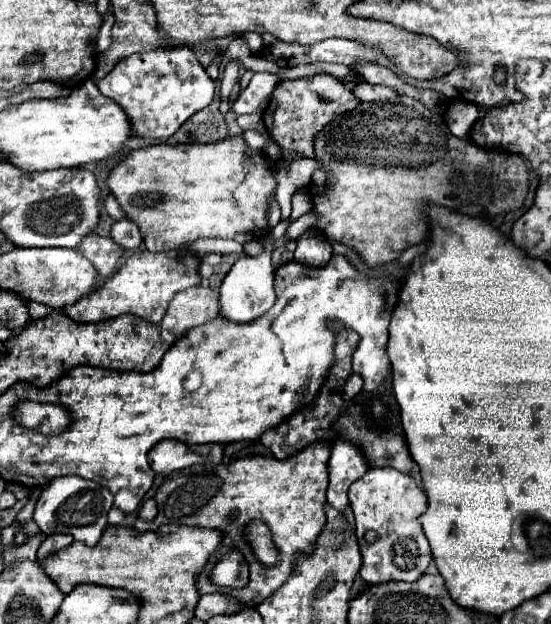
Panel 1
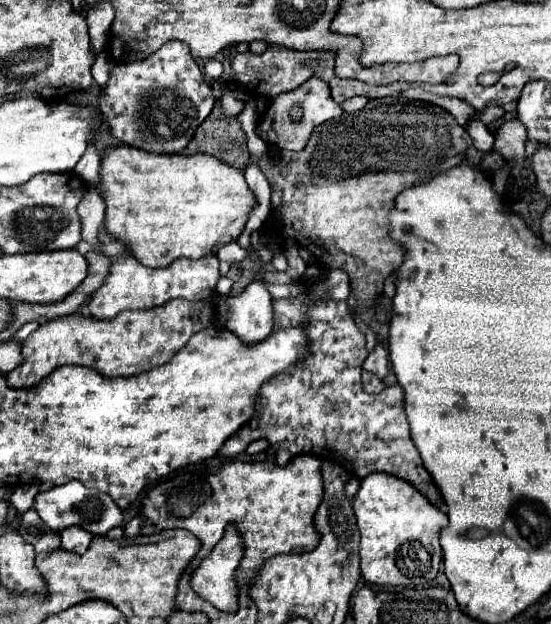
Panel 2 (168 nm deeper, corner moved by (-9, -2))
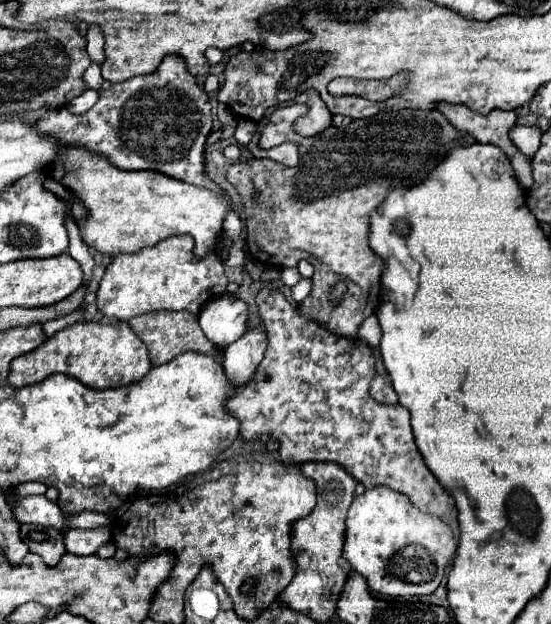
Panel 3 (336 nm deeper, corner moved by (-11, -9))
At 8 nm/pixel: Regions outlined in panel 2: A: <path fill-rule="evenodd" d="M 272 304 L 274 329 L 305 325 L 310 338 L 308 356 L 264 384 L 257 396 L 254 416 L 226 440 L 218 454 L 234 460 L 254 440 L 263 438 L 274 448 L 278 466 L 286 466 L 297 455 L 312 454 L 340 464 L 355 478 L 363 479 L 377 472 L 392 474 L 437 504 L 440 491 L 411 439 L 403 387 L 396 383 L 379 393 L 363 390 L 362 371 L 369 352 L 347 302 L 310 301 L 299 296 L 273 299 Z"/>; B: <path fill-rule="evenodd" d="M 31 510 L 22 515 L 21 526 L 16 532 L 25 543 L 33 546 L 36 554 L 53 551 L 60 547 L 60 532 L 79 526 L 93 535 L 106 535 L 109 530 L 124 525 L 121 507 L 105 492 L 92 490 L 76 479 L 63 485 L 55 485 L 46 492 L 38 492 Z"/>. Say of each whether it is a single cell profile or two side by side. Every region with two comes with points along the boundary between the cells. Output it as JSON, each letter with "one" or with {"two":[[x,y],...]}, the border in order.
{"A":"one","B":{"two":[[32,508],[50,529],[55,529],[59,533]]}}

